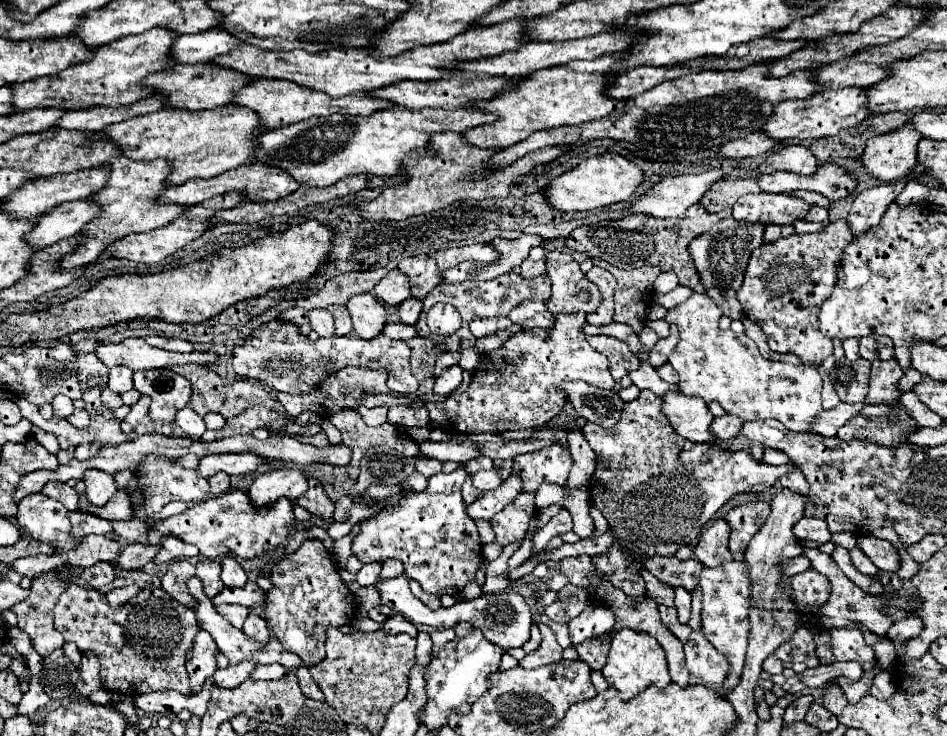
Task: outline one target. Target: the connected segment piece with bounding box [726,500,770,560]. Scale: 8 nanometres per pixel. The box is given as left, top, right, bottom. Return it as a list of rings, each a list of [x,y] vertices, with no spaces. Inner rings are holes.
[[[764,500],[736,506],[726,514],[726,522],[730,524],[730,552],[734,560],[744,560],[744,552],[748,548],[748,542],[752,536],[764,526],[764,520],[768,518],[770,504]]]

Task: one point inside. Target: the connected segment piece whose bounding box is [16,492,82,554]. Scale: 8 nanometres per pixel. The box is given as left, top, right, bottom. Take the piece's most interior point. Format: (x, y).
(46, 520)

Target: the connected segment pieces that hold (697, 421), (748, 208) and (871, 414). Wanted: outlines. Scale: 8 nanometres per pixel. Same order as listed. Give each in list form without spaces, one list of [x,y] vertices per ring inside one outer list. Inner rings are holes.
[[[666,392],[662,400],[664,414],[680,436],[692,442],[716,442],[716,436],[712,436],[710,432],[714,416],[704,400],[700,400],[698,396],[684,396],[676,392]]]
[[[746,194],[742,196],[736,204],[734,204],[734,218],[736,220],[748,220],[754,224],[792,224],[798,218],[806,218],[808,210],[812,208],[812,204],[808,204],[806,200],[800,200],[798,196],[790,196],[790,194]]]
[[[866,404],[858,416],[838,430],[840,440],[868,440],[872,444],[908,444],[904,436],[916,428],[916,420],[900,404]]]

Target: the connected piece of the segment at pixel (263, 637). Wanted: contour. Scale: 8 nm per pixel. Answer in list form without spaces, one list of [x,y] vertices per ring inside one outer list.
[[[250,614],[250,616],[246,618],[242,632],[244,632],[248,638],[260,642],[260,644],[268,644],[268,640],[270,640],[270,632],[268,632],[266,620],[264,620],[262,616],[256,616],[256,614]]]

